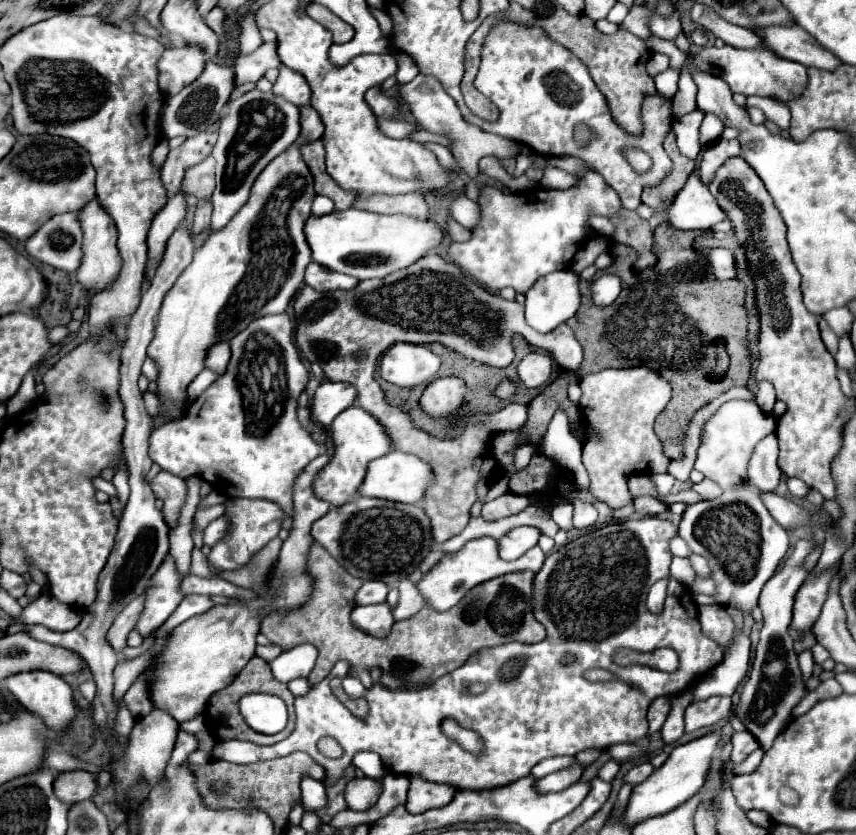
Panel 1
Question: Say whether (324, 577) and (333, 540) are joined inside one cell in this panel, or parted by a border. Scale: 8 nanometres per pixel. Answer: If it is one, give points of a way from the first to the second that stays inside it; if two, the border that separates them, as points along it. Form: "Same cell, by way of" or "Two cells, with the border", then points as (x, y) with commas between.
Two cells, with the border (314, 543), (319, 543), (323, 546), (331, 556), (338, 560), (341, 566), (344, 566), (353, 576), (357, 576), (357, 578), (364, 581)

